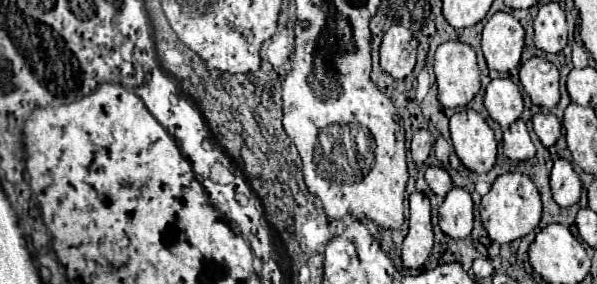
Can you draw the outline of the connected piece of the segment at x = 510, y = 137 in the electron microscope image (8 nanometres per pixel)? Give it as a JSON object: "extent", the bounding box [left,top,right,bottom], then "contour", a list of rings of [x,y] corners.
{"extent":[503,120,535,162],"contour":[[[523,120],[513,122],[503,132],[503,154],[515,162],[531,160],[535,156],[535,146],[529,138],[529,132],[527,132],[527,126]]]}

